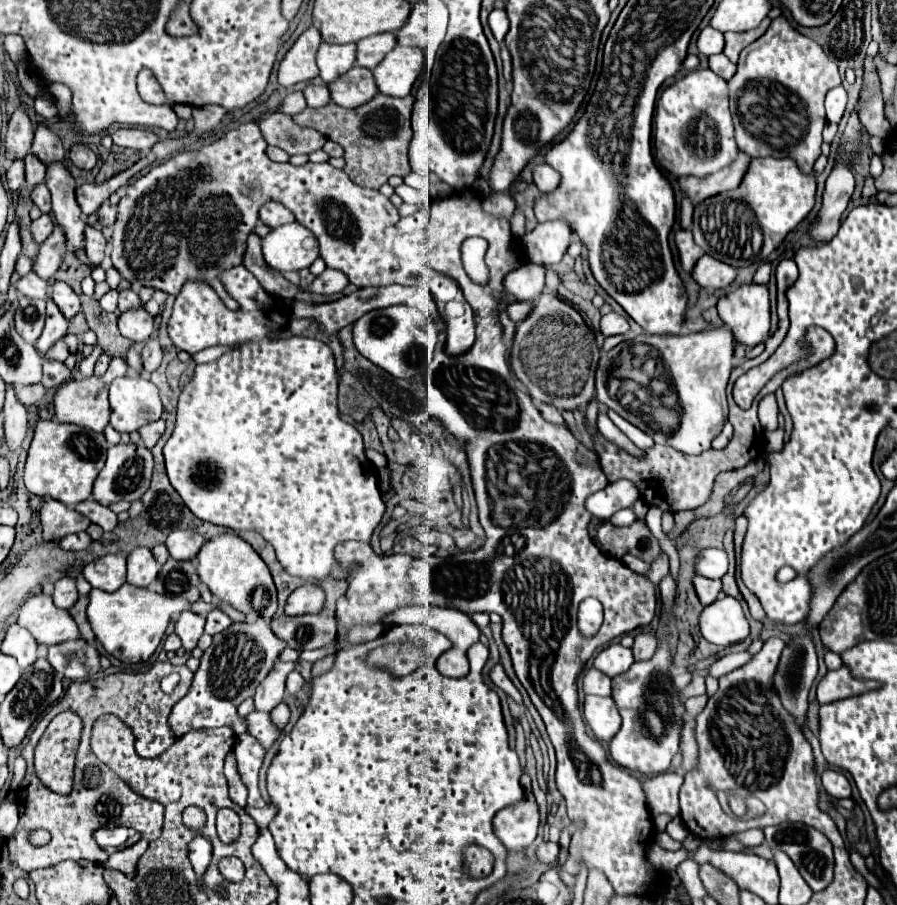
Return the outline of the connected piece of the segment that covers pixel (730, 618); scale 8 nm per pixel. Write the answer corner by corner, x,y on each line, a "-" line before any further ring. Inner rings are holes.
724,596
712,604
708,604
698,618
702,636
718,646
730,646
742,642
750,628
748,620
742,612
742,606
736,598

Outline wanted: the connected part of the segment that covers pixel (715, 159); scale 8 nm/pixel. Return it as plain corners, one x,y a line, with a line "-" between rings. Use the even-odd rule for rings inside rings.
692,70
688,76
676,80
672,86
668,86
658,102
656,102
656,110
654,110
654,156
656,162
660,164
662,170
670,172
676,178
682,176
694,176
694,178
706,178
708,174
732,164
738,156
738,146
734,142
734,126
732,126
732,116
728,110
728,86
726,80
722,80
720,76
716,76
712,70
-
704,116
712,118
716,134
718,134
718,148
714,154
704,154

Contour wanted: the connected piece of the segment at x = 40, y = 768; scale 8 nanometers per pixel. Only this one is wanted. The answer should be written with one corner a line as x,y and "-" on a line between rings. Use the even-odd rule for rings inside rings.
62,712
58,714
46,728
44,736
40,738
34,752
34,766
36,776
41,783
58,794
70,794
72,792
72,772
74,772
74,758
80,742
82,732
82,720
74,712

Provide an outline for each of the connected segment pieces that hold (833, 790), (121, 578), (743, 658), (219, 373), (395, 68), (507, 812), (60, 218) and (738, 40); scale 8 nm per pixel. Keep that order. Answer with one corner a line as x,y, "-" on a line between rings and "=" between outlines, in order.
824,770
822,772
822,786
832,798
850,798
850,782
842,772
=
126,552
102,556
84,566
82,574
92,584
92,588
114,592
126,582
126,556
128,556
=
738,652
738,654
726,654
722,658
718,658
710,668
708,668
708,676
714,676
714,678
720,678
740,666
744,666
748,660
752,658
752,654
748,652
=
236,266
232,270
226,270
222,274
222,280
226,284
228,294
240,304
238,312
228,310
222,300
218,298
218,294
204,282
186,282
182,292
176,296
174,302
174,310
168,322
168,334
174,342
174,346
178,350
186,350
188,354
200,352
208,346
218,346
218,344
240,344
240,348
224,354
222,358
218,358
216,362
210,364
198,364
194,378
190,380
190,384
184,386
180,400
178,400
178,414
176,414
176,428
172,432
172,438
166,442
164,446
164,458
166,458
166,470
168,470
168,478
172,482
172,486
176,488
176,492
182,496
184,504
200,518
200,520
208,520
212,524
218,526
226,526
232,530
256,530
264,536
264,540
268,540
274,548
276,548
276,556
278,562
282,564
282,568
292,574
298,576
306,582
324,582
330,580
330,572
334,568
334,546
344,542
344,540
362,540
362,542
370,542
370,536
374,532
374,528
380,524
382,514
386,510
384,502
382,502
382,494
378,490
378,478
368,470
368,458
364,454
364,444
362,444
362,434
348,422
344,422
338,416
338,376
336,376
336,366
334,366
334,356
332,350
318,340
312,338
302,338
302,336
292,336
288,340
270,340
268,334
286,326
288,324
288,306
280,300
274,298
270,294
266,294
260,286
260,282
244,268
244,266
=
396,46
374,68
374,80
382,94
404,98
412,92
416,78
422,74
424,54
420,48
=
526,791
518,804
500,810
494,816
494,834
506,846
506,850
524,850
535,840
540,824
540,813
532,792
=
56,162
54,166
48,166
46,172
46,186
52,194
52,214
54,222
62,226
66,234
66,244
68,250
78,252
84,246
84,214
80,212
80,206
74,198
74,178
70,172
64,168
64,164
=
764,18
764,22
760,22
760,26
756,30
746,30
746,32
726,32
724,34
724,40
726,40
726,46
724,46
724,54
730,58
730,62
738,62
738,54
742,48
746,48
748,44
752,44
754,40
758,40
766,28
770,26
770,18

